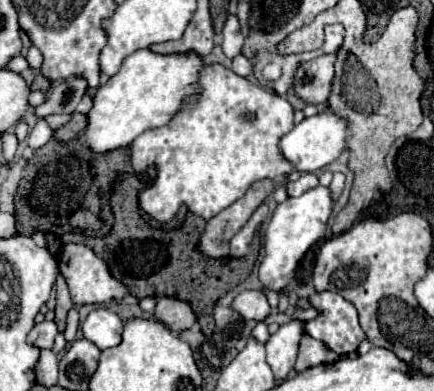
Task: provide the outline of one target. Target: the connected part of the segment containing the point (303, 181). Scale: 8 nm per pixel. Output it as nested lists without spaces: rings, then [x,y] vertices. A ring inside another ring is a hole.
[[[300,173],[298,177],[294,177],[294,179],[288,181],[286,189],[288,189],[290,197],[298,197],[298,195],[306,193],[308,189],[312,189],[316,185],[318,185],[318,177],[314,173]]]

